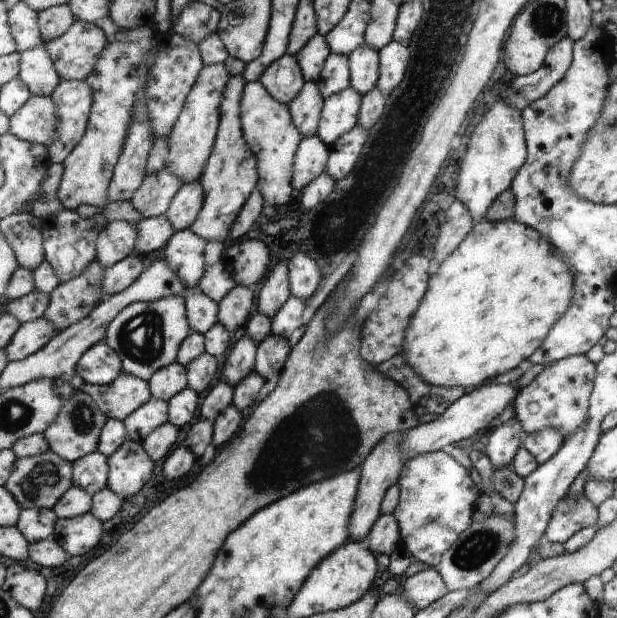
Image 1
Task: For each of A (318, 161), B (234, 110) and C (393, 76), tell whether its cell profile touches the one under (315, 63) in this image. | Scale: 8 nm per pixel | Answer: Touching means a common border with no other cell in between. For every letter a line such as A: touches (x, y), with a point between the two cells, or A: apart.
A: apart
B: apart
C: apart

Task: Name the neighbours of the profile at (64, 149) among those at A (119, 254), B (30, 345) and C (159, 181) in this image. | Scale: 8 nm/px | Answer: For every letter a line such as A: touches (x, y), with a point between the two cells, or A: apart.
A: apart
B: apart
C: apart

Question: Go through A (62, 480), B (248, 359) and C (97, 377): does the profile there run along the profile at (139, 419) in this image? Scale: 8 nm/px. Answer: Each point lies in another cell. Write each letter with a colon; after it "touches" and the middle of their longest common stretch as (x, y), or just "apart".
A: apart
B: apart
C: apart

